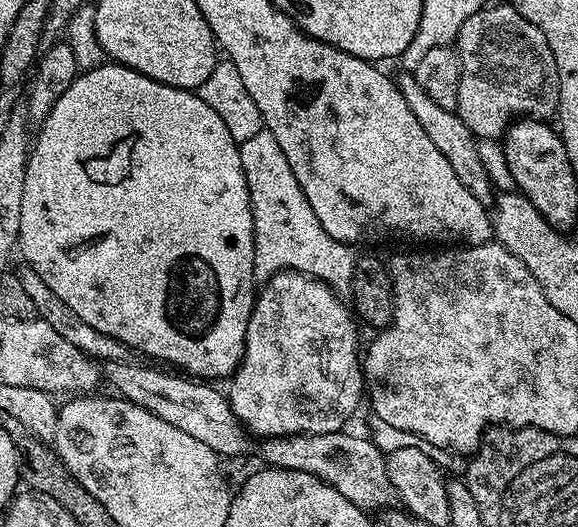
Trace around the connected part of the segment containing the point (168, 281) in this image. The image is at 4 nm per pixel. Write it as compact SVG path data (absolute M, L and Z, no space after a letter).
M99 64L86 72L80 73L75 79L75 83L63 93L61 100L57 100L55 107L42 119L43 131L40 132L39 139L37 137L34 139L33 149L30 151L27 160L25 196L21 200L21 232L19 233L18 253L23 253L22 261L31 266L33 272L37 272L37 276L41 276L41 280L45 280L45 284L49 284L49 288L53 288L55 295L65 304L69 304L69 308L73 308L73 312L77 312L77 316L81 316L81 320L85 320L85 324L89 324L89 328L95 328L97 332L103 332L105 336L111 336L119 342L123 342L139 354L141 352L148 354L151 358L160 358L161 361L176 366L176 368L171 368L190 376L192 379L215 380L211 378L223 377L226 379L238 369L240 359L243 357L246 328L250 322L251 311L255 309L257 297L257 285L254 282L254 228L253 216L251 215L251 197L245 180L245 172L241 168L238 145L235 138L229 136L229 128L225 128L225 120L221 120L221 116L217 116L217 112L213 112L213 108L209 108L209 104L205 104L205 100L201 100L198 93L182 90L176 86L166 86L141 72L130 70L128 66L106 65L100 66Z

